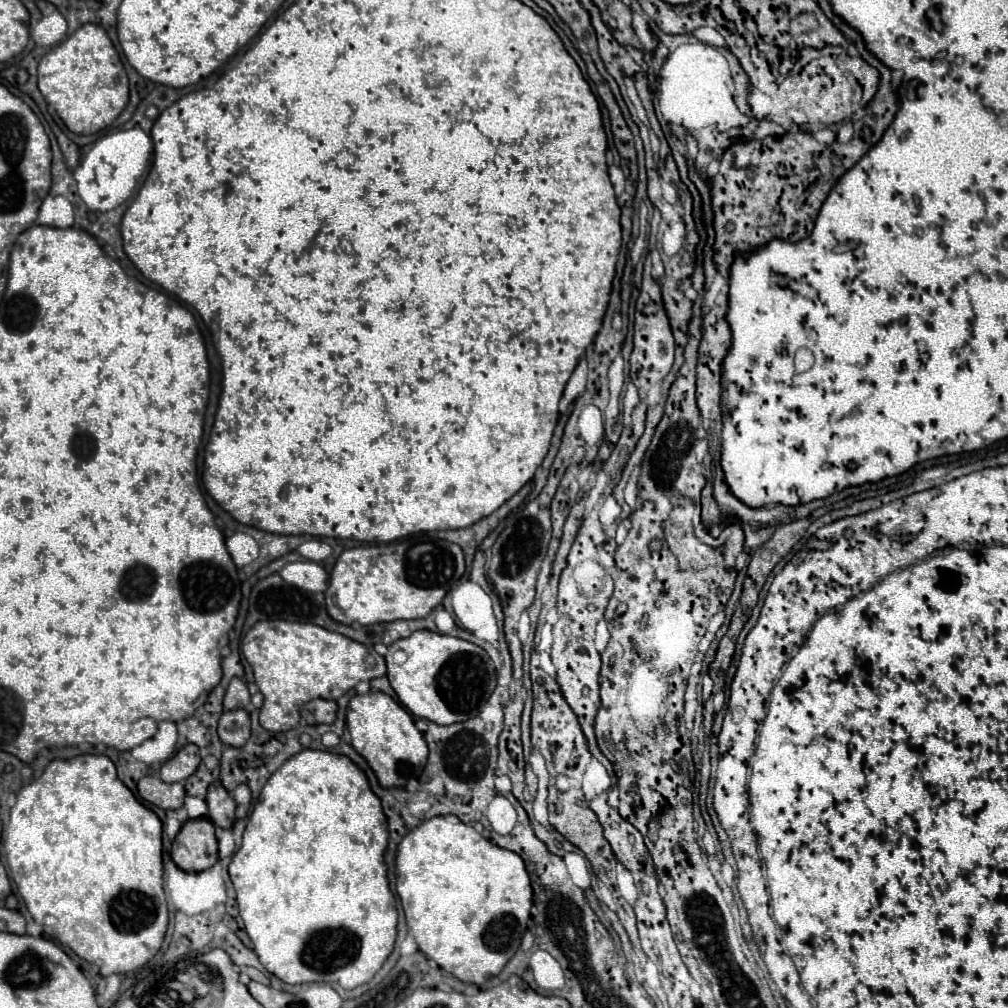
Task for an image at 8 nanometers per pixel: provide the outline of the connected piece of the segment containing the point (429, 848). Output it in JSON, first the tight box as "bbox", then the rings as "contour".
{"bbox":[396,814,532,984],"contour":[[[452,814],[434,816],[402,838],[396,852],[396,892],[404,908],[408,930],[420,952],[468,984],[484,984],[514,956],[526,932],[532,906],[532,886],[522,858],[492,844]]]}

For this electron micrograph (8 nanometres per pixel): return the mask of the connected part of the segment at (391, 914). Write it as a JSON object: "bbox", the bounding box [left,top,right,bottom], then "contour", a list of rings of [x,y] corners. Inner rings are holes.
{"bbox":[228,750,398,988],"contour":[[[302,750],[296,756],[288,758],[264,784],[260,792],[260,798],[256,800],[250,820],[244,830],[242,846],[238,852],[232,856],[232,862],[228,866],[228,874],[232,880],[232,886],[236,890],[236,902],[240,908],[240,916],[244,920],[246,932],[254,944],[254,952],[260,958],[260,964],[280,978],[286,984],[302,984],[302,982],[326,982],[326,984],[340,984],[342,988],[356,988],[360,984],[366,984],[384,964],[388,954],[394,948],[396,940],[396,922],[398,922],[398,912],[396,912],[396,898],[390,892],[388,878],[386,878],[386,864],[384,864],[384,850],[388,846],[388,824],[386,816],[382,812],[378,796],[370,790],[370,784],[364,776],[364,772],[348,758],[324,750]]]}

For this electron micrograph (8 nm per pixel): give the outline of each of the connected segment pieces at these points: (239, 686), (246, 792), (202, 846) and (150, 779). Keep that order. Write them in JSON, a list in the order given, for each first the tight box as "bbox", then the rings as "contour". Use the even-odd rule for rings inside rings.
[{"bbox":[224,678,250,710],"contour":[[[232,678],[224,696],[224,708],[226,710],[238,710],[250,704],[250,692],[246,684],[240,678]]]},{"bbox":[232,784,252,818],"contour":[[[246,784],[238,786],[234,792],[232,792],[232,798],[236,802],[236,818],[244,818],[250,810],[250,802],[252,802],[252,796],[250,796],[250,788]]]},{"bbox":[170,816,218,872],"contour":[[[206,816],[186,820],[172,842],[170,854],[176,866],[186,872],[208,870],[218,860],[216,826]]]},{"bbox":[138,776,186,810],"contour":[[[144,776],[142,780],[138,780],[138,794],[142,800],[146,800],[158,808],[176,810],[182,806],[186,790],[184,790],[182,782],[166,784],[158,776]]]}]

